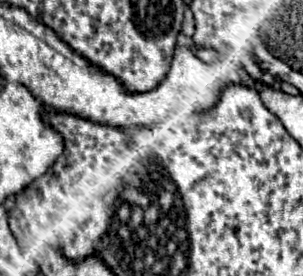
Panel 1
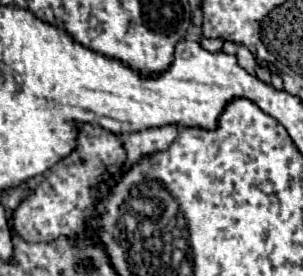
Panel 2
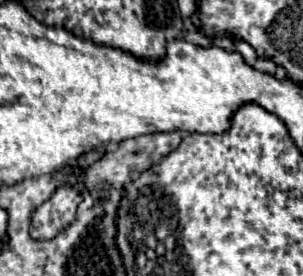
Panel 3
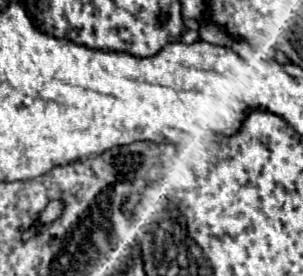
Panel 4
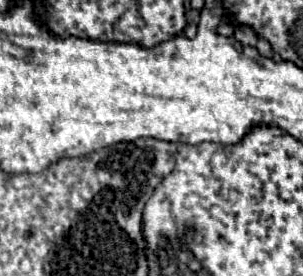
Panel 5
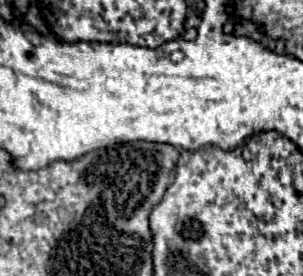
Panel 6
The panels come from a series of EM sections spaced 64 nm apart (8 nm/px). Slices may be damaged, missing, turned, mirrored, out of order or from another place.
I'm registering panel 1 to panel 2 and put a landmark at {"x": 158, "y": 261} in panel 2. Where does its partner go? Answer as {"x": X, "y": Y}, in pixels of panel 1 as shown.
{"x": 161, "y": 254}

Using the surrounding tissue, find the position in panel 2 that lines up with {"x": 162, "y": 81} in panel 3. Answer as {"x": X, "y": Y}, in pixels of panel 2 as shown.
{"x": 163, "y": 79}

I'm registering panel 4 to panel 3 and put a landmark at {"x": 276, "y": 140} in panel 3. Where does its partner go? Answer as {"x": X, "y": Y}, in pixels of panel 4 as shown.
{"x": 281, "y": 136}

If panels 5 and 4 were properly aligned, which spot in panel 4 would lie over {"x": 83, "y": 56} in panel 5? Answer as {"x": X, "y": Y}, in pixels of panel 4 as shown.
{"x": 79, "y": 61}

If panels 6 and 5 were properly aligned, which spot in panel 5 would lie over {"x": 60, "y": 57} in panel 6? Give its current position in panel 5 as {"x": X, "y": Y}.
{"x": 58, "y": 57}

